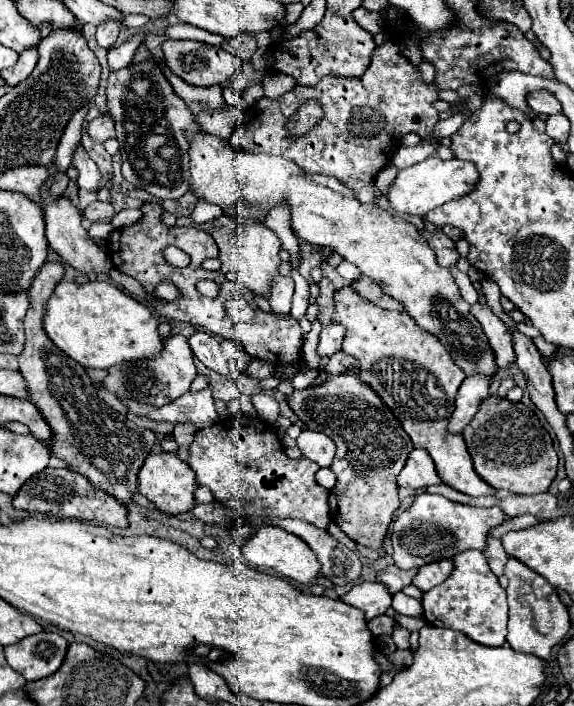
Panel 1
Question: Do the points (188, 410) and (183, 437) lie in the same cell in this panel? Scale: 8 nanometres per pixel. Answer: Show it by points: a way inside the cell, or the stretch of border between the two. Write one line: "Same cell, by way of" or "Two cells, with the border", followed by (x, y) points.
Two cells, with the border (176, 424), (187, 423), (189, 421), (193, 423), (198, 429)

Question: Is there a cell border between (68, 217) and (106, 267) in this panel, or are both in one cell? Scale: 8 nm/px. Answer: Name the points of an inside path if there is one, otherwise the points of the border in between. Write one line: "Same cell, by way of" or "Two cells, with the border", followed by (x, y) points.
Same cell, by way of (79, 246)

